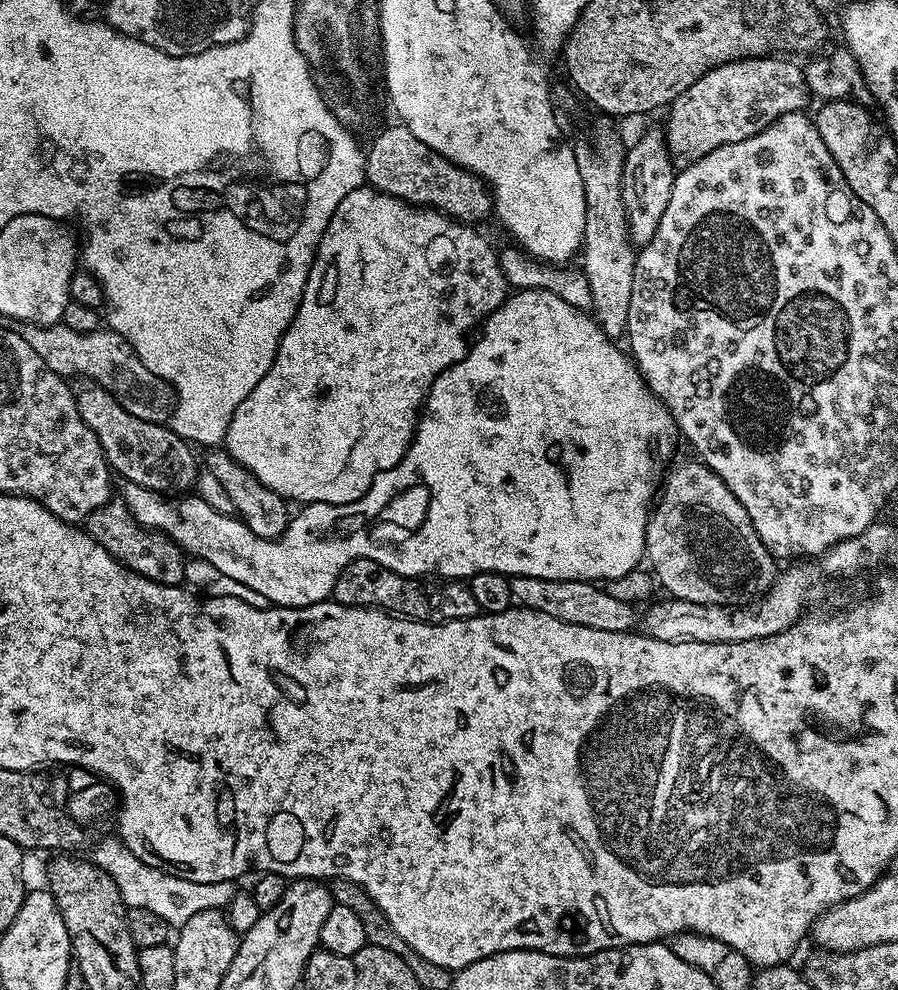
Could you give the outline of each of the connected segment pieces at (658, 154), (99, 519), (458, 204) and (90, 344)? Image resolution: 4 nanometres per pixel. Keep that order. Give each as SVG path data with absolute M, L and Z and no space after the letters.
M658 127L645 132L639 142L630 144L623 164L622 200L627 214L628 234L633 245L644 247L666 212L673 190L675 169L665 142L665 133Z
M113 498L107 504L94 510L83 521L82 527L94 538L114 559L120 560L130 570L142 574L159 584L180 586L184 584L185 553L178 545L161 532L154 532L137 522L130 514L128 505L123 499Z
M395 127L382 129L373 138L372 145L366 148L364 178L371 187L378 192L384 192L387 196L405 200L407 204L434 208L454 220L459 220L461 224L469 226L479 225L479 220L493 215L491 195L479 176L467 172L465 168L459 168L457 164L450 163L446 158L442 158L437 152L430 150L430 146L426 146L426 142L418 142L418 138L414 138L414 134L410 134L408 128Z
M61 322L47 326L28 326L22 334L28 339L30 346L34 346L38 358L42 358L42 362L46 362L46 366L50 366L50 370L54 370L59 376L85 376L88 379L85 381L95 382L114 397L119 397L120 391L128 387L128 396L132 400L125 399L123 405L127 412L134 414L134 418L145 418L144 400L148 404L155 402L155 394L148 392L144 396L143 388L144 384L156 384L158 378L150 374L146 366L142 366L140 353L134 351L132 344L126 342L115 330L82 334L70 330Z

